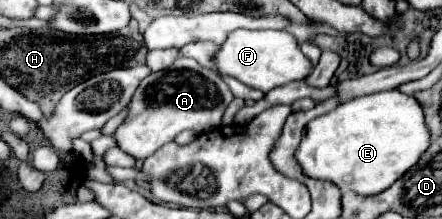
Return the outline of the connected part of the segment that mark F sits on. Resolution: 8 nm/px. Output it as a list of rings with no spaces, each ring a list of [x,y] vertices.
[[[235,29],[229,33],[221,49],[213,55],[213,67],[221,77],[233,77],[247,87],[259,89],[263,93],[291,83],[301,81],[311,71],[311,63],[301,53],[297,41],[287,31],[249,31],[249,29]]]

